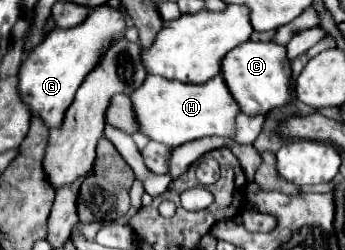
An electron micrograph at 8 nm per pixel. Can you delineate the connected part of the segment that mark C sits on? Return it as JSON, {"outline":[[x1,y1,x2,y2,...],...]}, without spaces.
{"outline":[[246,41,234,47,220,65,220,71,226,79,226,85,246,115,266,115,270,109,282,107,290,101,288,93,288,77,290,77,290,61,286,59,286,49,276,43,254,43]]}

